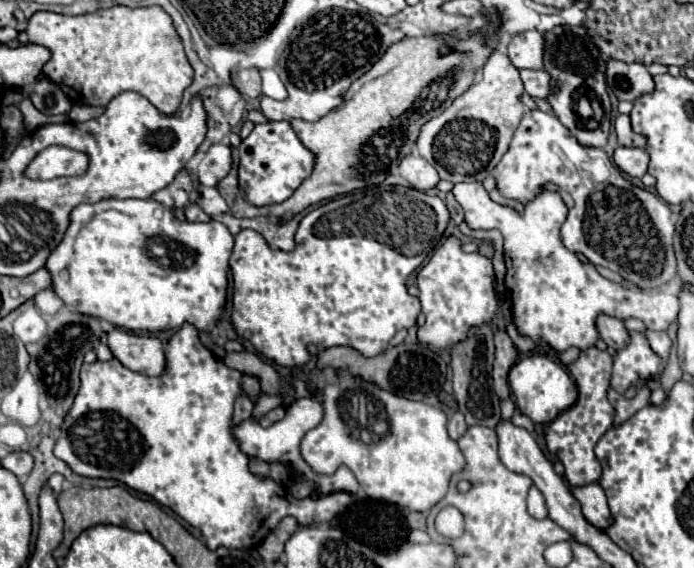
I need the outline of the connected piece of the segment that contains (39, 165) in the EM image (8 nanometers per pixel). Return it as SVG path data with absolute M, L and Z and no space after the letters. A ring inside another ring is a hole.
M47 147L27 167L31 179L55 179L63 175L83 175L87 155L67 147Z

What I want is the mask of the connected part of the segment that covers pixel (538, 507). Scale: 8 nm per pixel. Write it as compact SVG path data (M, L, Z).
M532 486L529 490L527 496L527 510L535 519L545 519L545 517L547 517L545 499L535 486Z

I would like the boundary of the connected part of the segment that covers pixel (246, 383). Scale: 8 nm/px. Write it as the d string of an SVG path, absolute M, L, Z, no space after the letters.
M243 375L243 391L247 393L247 397L249 397L251 401L255 401L255 399L259 397L259 393L261 393L261 389L259 389L259 381L257 381L255 377L247 377L247 375Z

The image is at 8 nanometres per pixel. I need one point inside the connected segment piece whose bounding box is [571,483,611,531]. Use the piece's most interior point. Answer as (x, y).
(592, 499)

